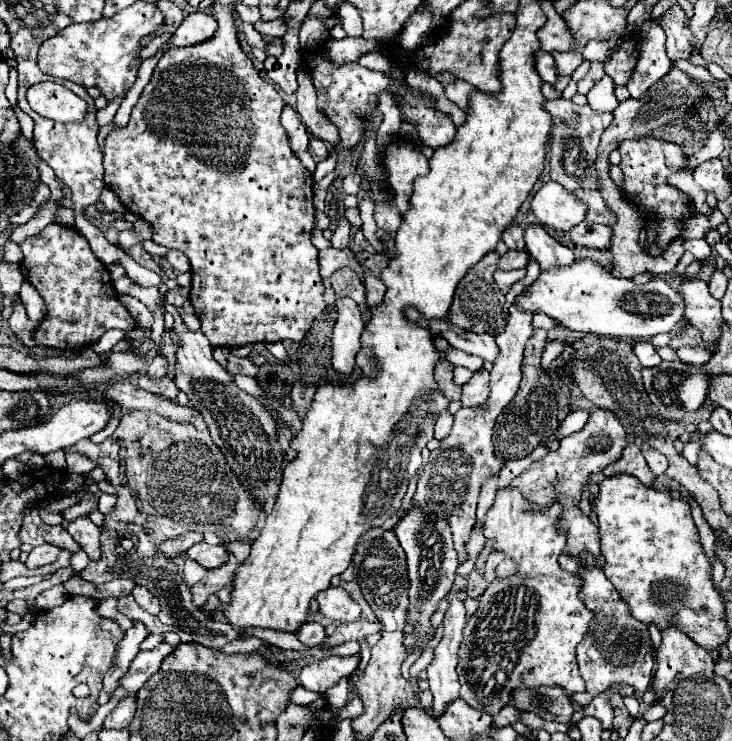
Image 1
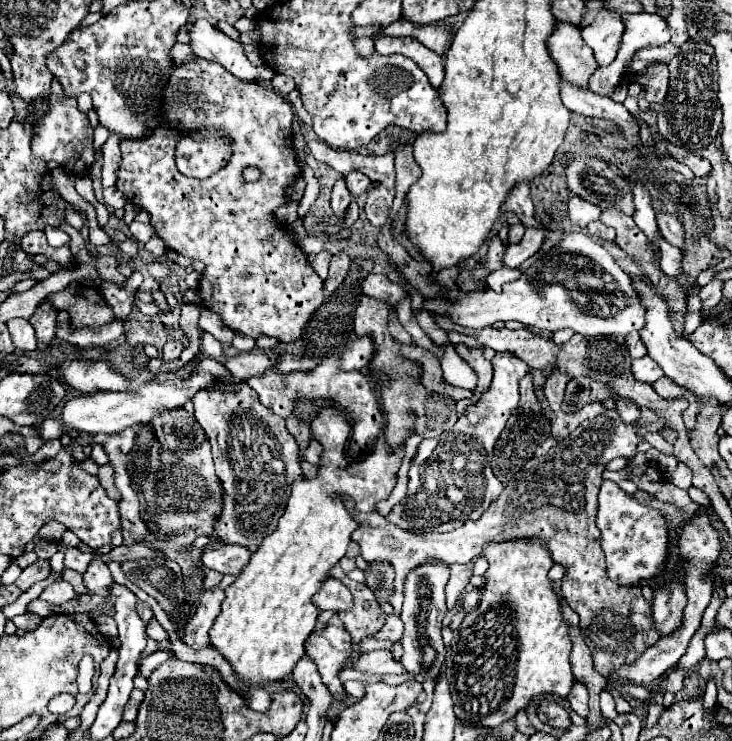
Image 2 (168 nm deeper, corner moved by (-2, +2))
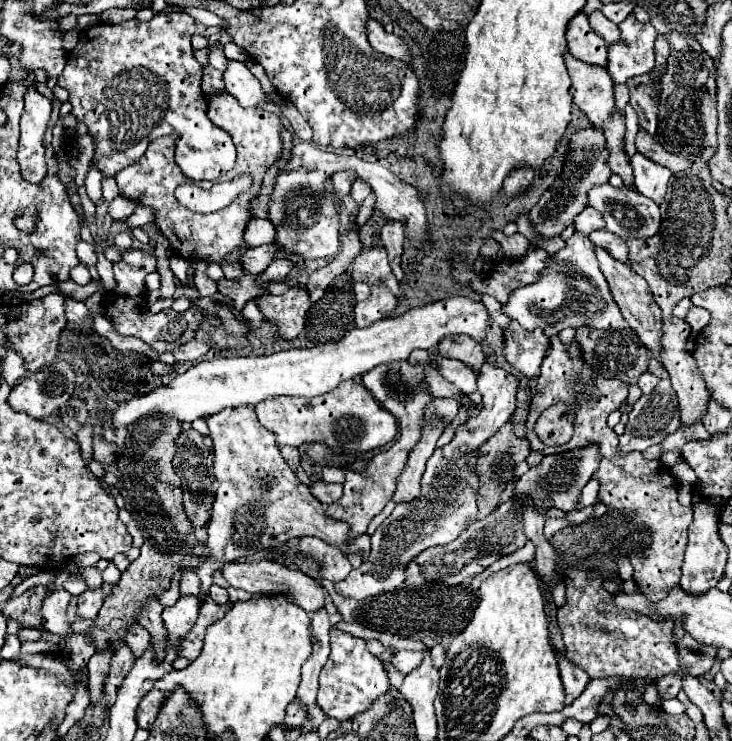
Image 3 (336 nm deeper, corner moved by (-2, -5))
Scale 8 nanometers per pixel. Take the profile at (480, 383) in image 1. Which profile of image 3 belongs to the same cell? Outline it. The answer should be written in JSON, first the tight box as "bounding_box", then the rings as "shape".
{"bounding_box":[437,334,485,372],"shape":[[[463,334],[447,336],[437,344],[437,352],[445,358],[453,358],[453,360],[471,364],[475,372],[479,372],[479,368],[485,364],[483,350],[471,336],[463,336]]]}

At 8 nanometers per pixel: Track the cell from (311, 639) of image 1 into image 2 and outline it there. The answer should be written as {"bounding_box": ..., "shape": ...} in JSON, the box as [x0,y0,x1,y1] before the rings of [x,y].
{"bounding_box":[305,625,351,701],"shape":[[[327,625],[323,631],[313,631],[305,641],[305,653],[311,657],[323,677],[323,683],[331,691],[335,701],[345,699],[343,683],[337,679],[337,671],[345,667],[351,657],[351,637],[345,629]]]}

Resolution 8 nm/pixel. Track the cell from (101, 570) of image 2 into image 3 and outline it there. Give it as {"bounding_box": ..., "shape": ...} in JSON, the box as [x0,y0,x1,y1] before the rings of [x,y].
{"bounding_box":[77,586,111,620],"shape":[[[103,586],[99,590],[85,590],[77,600],[77,616],[85,620],[93,620],[103,604],[103,600],[111,594],[111,586]]]}

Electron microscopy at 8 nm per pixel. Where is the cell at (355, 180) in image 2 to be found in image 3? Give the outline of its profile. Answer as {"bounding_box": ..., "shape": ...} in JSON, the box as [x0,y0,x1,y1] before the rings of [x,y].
{"bounding_box":[351,180,371,204],"shape":[[[355,180],[353,182],[353,186],[351,186],[351,196],[353,196],[353,200],[357,202],[357,204],[361,204],[367,196],[369,196],[369,192],[371,192],[371,188],[367,186],[367,182],[363,182],[363,180]]]}

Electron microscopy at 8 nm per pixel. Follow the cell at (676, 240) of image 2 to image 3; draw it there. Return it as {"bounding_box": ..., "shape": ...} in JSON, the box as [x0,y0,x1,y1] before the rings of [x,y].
{"bounding_box":[589,184,661,238],"shape":[[[609,184],[595,186],[589,192],[589,206],[603,212],[603,218],[607,222],[605,228],[621,238],[649,238],[649,236],[657,234],[659,224],[661,224],[659,206],[653,200],[647,200],[645,196],[633,192],[627,186],[621,186],[621,188],[613,188]]]}

